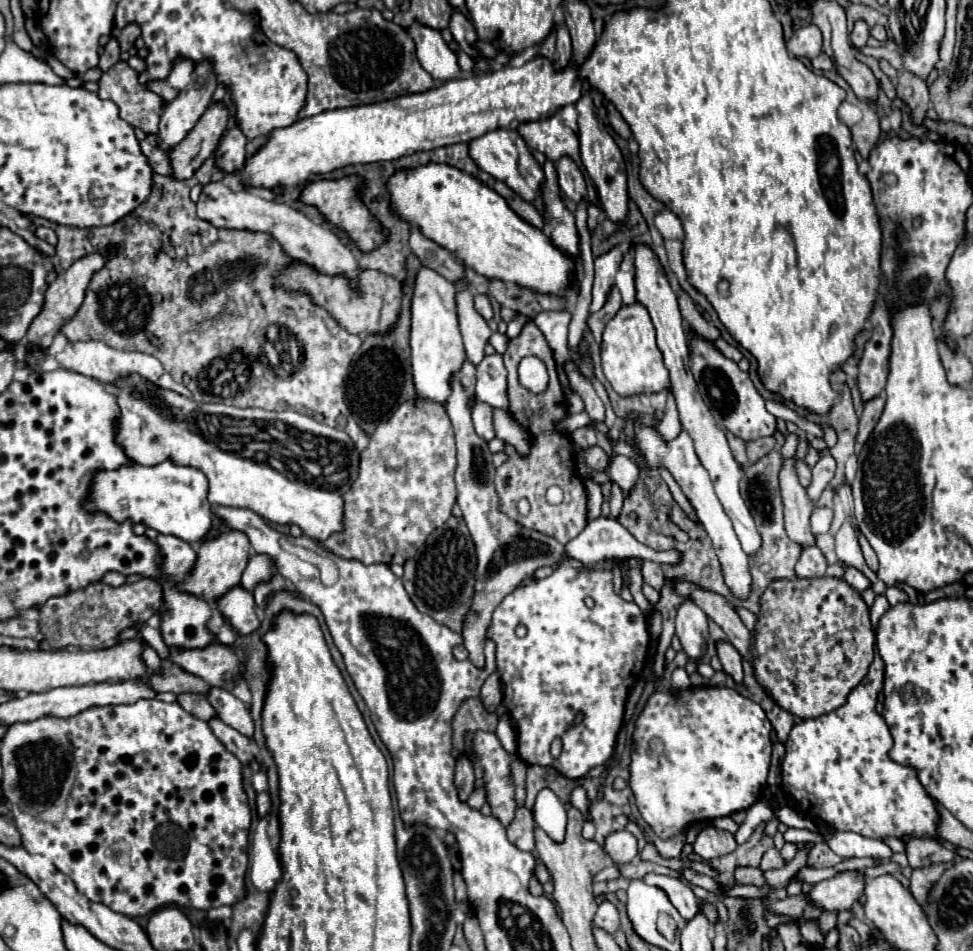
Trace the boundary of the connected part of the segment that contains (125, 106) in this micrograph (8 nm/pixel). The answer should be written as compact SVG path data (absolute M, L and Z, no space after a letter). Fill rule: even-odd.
M118 62L106 74L102 74L102 78L98 80L98 86L100 86L98 96L102 100L112 100L120 108L120 118L124 122L128 122L134 128L142 128L146 134L156 134L158 132L162 102L154 92L150 92L146 86L142 86L138 82L138 72L132 70L126 62Z

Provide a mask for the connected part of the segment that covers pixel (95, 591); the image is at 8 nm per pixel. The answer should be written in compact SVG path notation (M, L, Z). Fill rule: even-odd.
M142 578L134 584L122 584L118 588L96 582L84 590L70 592L60 598L50 598L40 608L40 630L44 634L44 642L52 648L100 648L102 644L114 644L114 638L120 630L138 622L146 622L150 616L154 616L154 612L160 610L160 604L162 580L158 578Z

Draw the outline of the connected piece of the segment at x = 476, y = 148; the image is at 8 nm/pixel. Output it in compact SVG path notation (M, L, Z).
M498 128L488 132L486 136L480 136L476 140L470 142L470 156L472 160L490 176L494 176L496 180L504 180L516 194L520 194L524 200L530 200L536 204L536 200L540 200L540 184L544 180L542 168L538 166L538 162L532 158L526 142L522 140L522 136L518 136L516 128Z

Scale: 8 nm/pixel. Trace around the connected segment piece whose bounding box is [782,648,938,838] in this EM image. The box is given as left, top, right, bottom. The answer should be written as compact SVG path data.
M876 648L870 672L850 692L846 704L818 718L802 720L790 730L782 762L782 788L790 792L788 796L802 816L822 820L834 830L850 830L866 838L938 838L934 800L922 788L912 768L904 768L888 756L894 740L888 724L876 712L884 670L886 666Z

